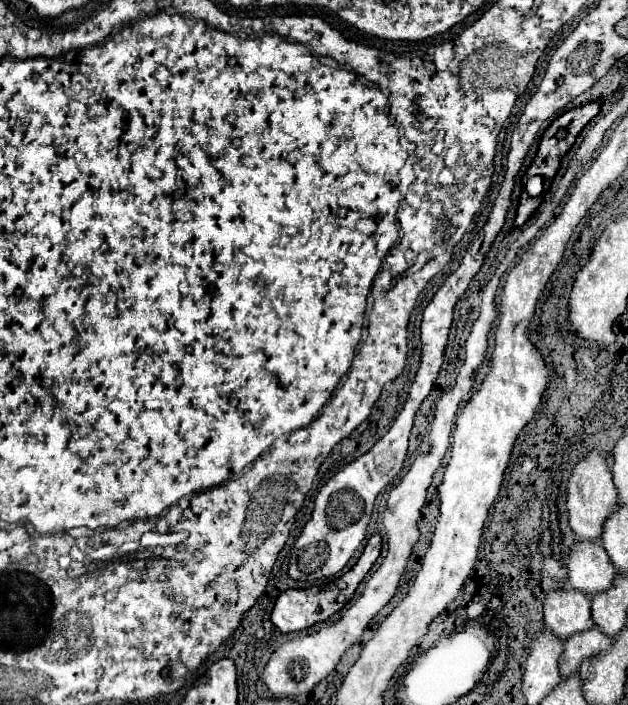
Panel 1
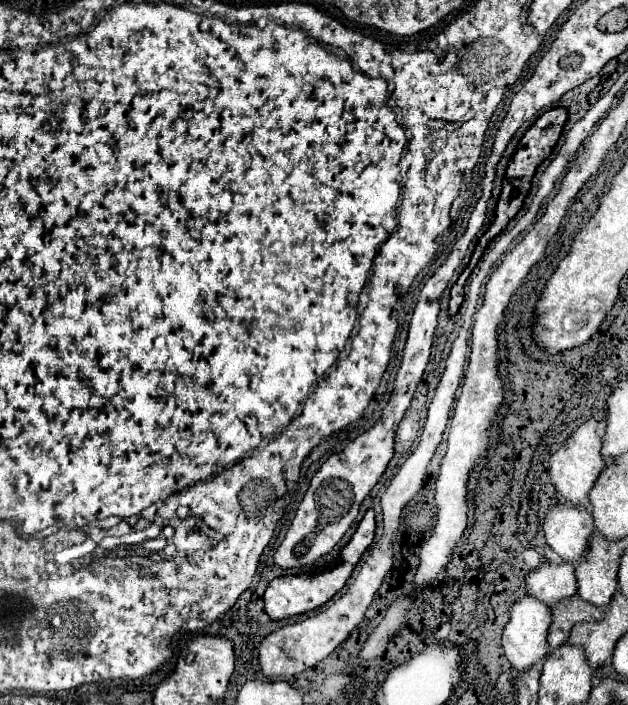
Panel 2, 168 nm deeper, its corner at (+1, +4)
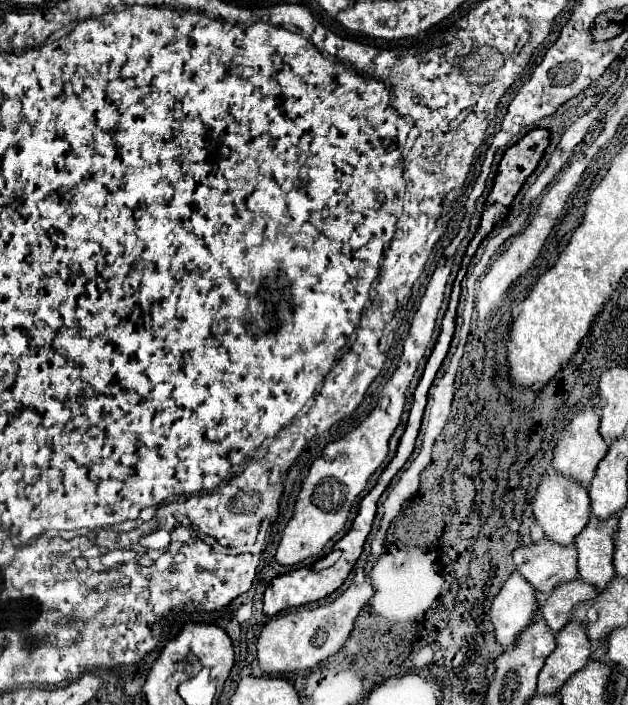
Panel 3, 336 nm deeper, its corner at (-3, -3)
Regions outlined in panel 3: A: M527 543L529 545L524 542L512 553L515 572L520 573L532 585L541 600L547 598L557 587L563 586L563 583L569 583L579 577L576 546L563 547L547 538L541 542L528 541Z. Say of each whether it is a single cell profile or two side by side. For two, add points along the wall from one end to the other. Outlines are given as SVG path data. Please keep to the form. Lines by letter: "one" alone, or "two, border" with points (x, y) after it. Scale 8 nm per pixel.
A: one

